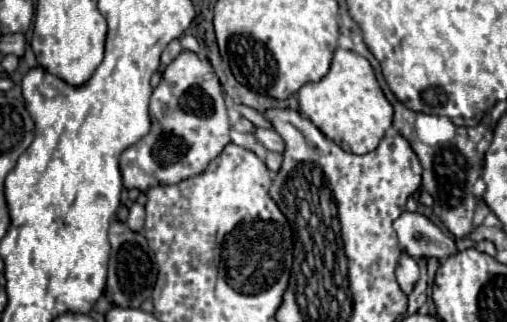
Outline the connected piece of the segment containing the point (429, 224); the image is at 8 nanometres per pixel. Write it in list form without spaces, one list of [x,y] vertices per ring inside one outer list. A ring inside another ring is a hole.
[[[403,211],[399,219],[393,221],[393,229],[397,231],[399,245],[413,259],[429,259],[429,257],[449,257],[457,253],[455,239],[447,237],[433,221],[429,221],[421,213]]]

